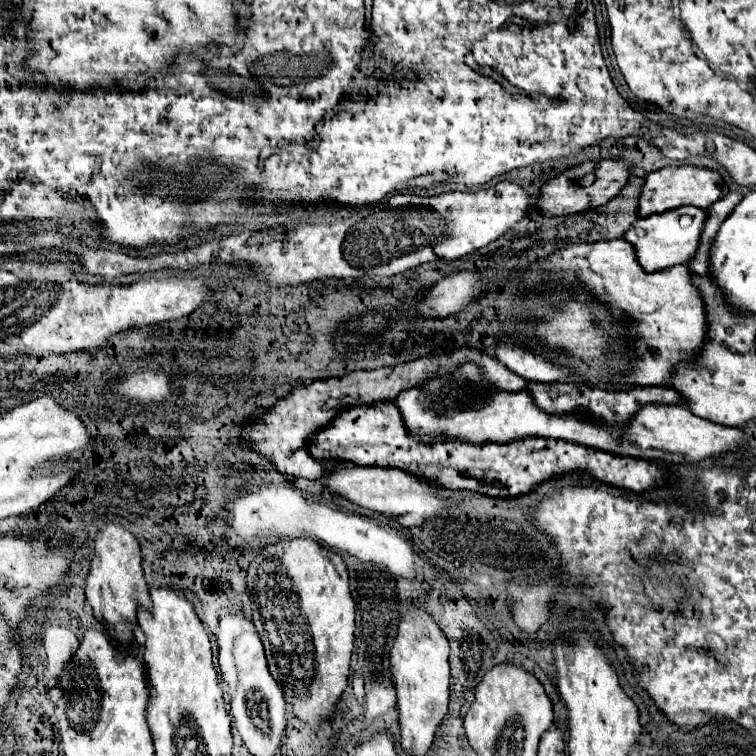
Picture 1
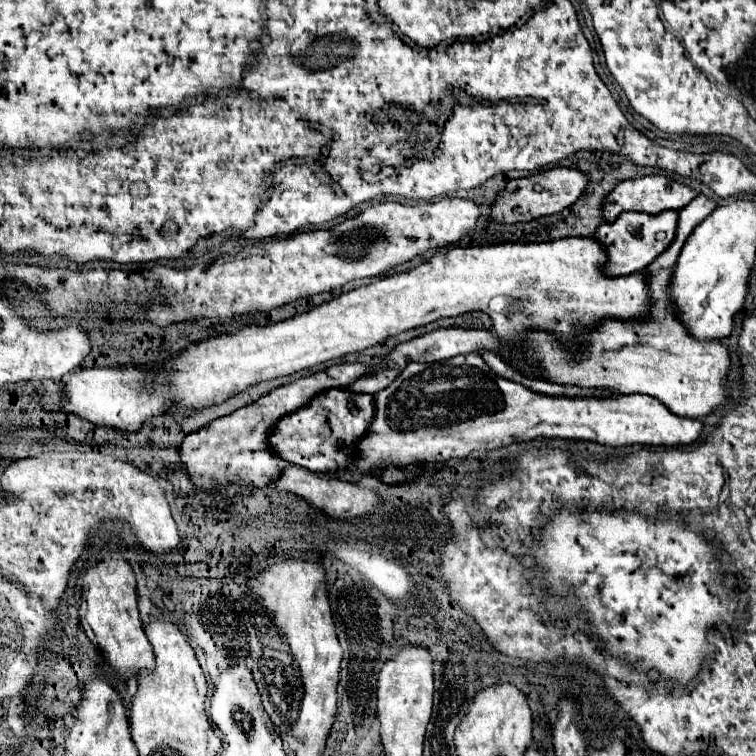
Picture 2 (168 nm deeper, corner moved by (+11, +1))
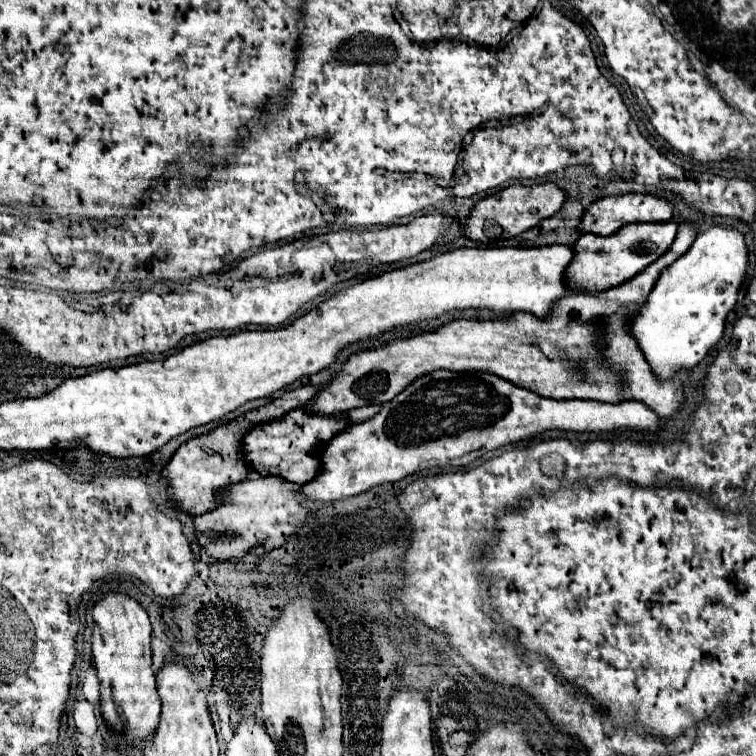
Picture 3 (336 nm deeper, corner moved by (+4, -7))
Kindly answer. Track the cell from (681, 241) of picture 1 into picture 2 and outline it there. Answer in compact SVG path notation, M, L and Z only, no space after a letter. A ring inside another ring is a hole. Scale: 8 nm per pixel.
M663 211L659 215L625 213L613 223L603 223L597 229L595 239L609 251L609 275L631 275L633 271L645 271L675 239L677 219L677 211Z

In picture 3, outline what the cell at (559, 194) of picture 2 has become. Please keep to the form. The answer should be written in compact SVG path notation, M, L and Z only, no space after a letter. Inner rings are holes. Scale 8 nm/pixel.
M554 183L532 185L532 187L510 185L494 195L484 197L482 201L478 201L472 207L466 223L462 225L464 237L480 241L480 243L488 243L492 239L516 237L522 231L528 231L530 227L540 223L542 219L548 219L548 215L554 215L556 211L560 211L560 207L564 205L564 199L566 199L566 193L560 187L556 187Z

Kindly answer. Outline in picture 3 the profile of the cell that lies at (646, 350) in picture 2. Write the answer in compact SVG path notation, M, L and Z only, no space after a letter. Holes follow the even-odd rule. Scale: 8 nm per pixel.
M686 221L680 223L672 247L640 275L604 293L570 293L558 299L544 319L526 311L514 311L510 317L494 321L452 319L434 331L396 337L382 347L358 351L348 357L340 371L336 371L334 379L322 387L306 409L316 415L334 415L362 405L382 405L392 401L414 379L436 369L448 369L500 375L518 387L550 399L594 399L604 403L634 399L648 405L656 415L670 417L682 407L682 381L686 373L678 373L674 379L664 383L652 377L652 369L628 333L628 319L644 305L660 271L684 255L694 239L696 231L692 225ZM602 319L606 321L604 337L598 337ZM598 343L604 343L606 347L600 349ZM576 367L584 367L586 377L580 377ZM620 377L626 377L626 383L620 383Z

